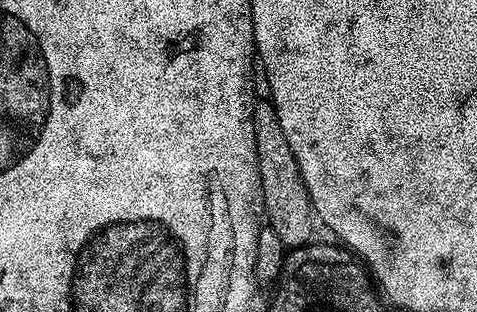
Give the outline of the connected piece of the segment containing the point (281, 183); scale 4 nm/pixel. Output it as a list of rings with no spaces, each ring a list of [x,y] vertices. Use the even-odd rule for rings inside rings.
[[[253,133],[255,135],[255,151],[257,152],[257,170],[261,180],[259,201],[263,206],[263,217],[267,227],[279,235],[279,239],[287,247],[308,245],[314,240],[313,225],[315,214],[309,202],[309,192],[301,178],[295,155],[287,143],[287,135],[283,133]]]

